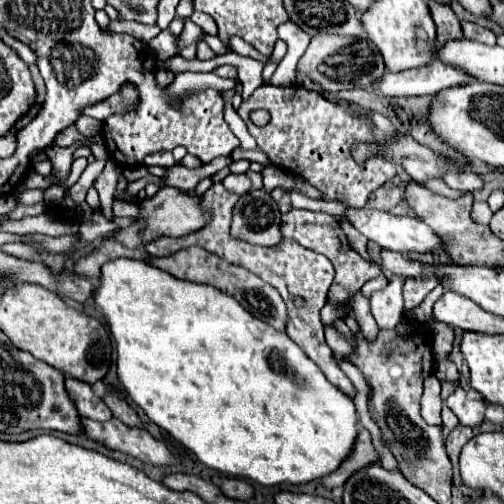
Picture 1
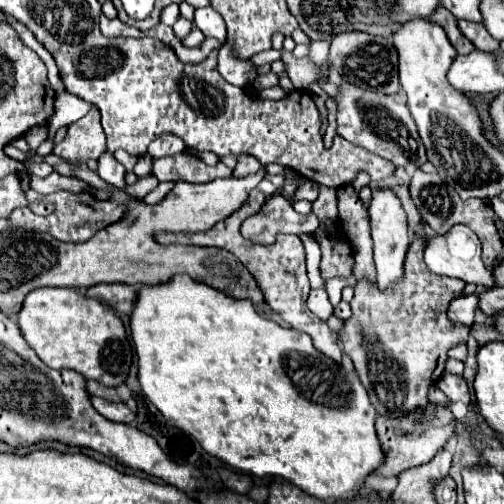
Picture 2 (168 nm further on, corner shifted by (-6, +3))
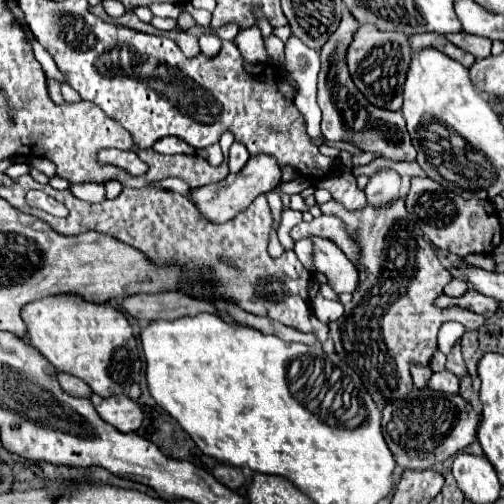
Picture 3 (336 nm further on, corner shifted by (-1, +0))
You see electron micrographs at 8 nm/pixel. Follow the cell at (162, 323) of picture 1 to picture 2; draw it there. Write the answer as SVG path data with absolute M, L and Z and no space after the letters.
M184 275L172 277L172 281L166 281L164 285L140 285L134 299L134 309L130 313L130 333L138 355L138 381L146 399L156 405L156 409L164 415L168 425L190 433L208 455L228 463L230 467L256 477L266 477L266 475L284 477L296 487L300 487L302 491L322 501L328 501L328 499L352 499L358 493L356 491L358 483L362 483L368 477L368 473L372 473L382 463L384 455L374 431L376 409L372 407L366 389L356 377L356 373L348 373L344 367L336 365L332 359L318 353L312 345L312 339L306 333L284 329L278 323L258 315L248 299L234 299L220 289L192 281L192 277L184 277Z

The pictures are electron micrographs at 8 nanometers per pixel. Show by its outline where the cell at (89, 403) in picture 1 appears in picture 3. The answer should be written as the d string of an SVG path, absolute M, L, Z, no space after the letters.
M117 394L101 400L97 412L105 422L109 422L121 432L137 432L137 428L143 422L141 406L135 400L131 400L127 394Z

